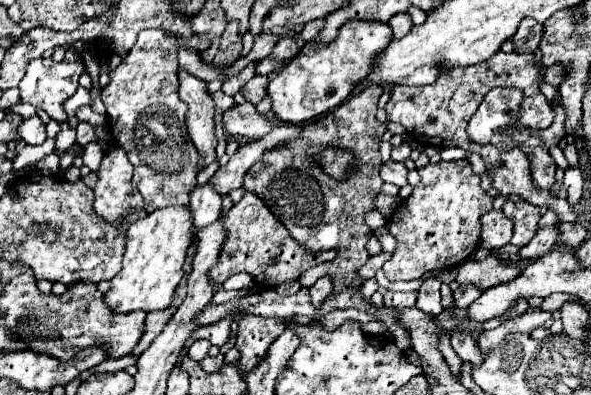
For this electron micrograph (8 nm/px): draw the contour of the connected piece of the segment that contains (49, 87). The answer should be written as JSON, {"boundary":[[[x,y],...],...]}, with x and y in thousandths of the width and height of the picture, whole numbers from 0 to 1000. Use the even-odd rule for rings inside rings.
{"boundary":[[[113,124],[110,134],[110,149],[93,159],[90,149],[76,149],[76,144],[66,144],[66,149],[56,149],[46,170],[46,185],[42,195],[36,200],[32,210],[32,225],[36,225],[36,261],[52,261],[59,271],[69,271],[86,301],[93,301],[103,319],[103,332],[95,342],[95,380],[113,382],[124,362],[127,362],[127,327],[120,327],[113,286],[107,276],[107,261],[127,241],[130,220],[134,220],[134,195],[144,185],[144,165],[140,165],[140,149],[137,149],[137,134],[127,129],[127,124]]]}

